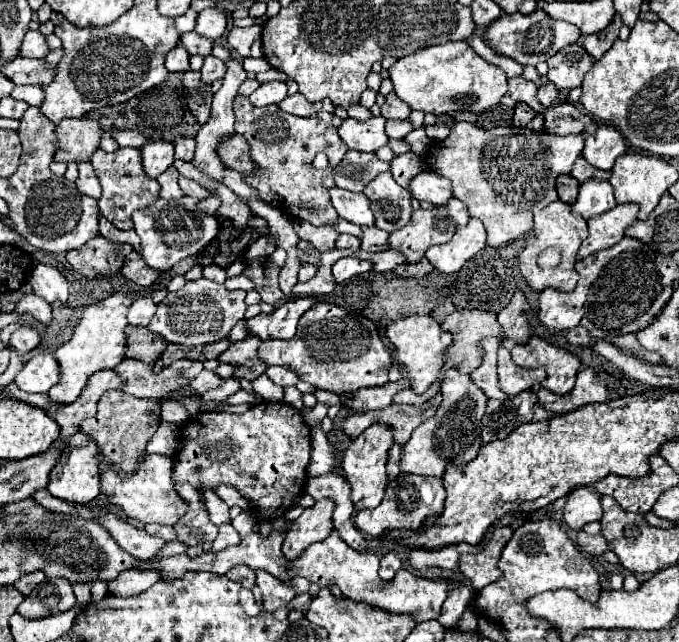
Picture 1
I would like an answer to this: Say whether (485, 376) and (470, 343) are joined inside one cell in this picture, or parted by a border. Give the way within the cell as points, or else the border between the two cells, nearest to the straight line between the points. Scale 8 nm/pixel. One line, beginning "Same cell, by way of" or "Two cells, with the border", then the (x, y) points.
Two cells, with the border (470, 373), (482, 365), (484, 351), (481, 347), (481, 341), (483, 339), (496, 337), (503, 343)

